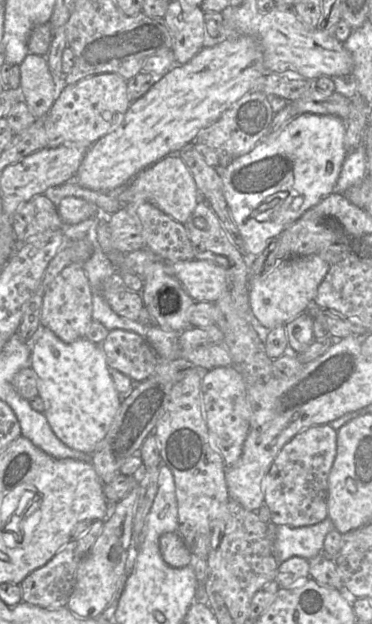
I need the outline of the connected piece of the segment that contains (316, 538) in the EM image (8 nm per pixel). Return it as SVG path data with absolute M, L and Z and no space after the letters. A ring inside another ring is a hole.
M328 517L312 526L277 526L273 550L279 564L292 557L311 560L323 552L326 535L335 529Z

